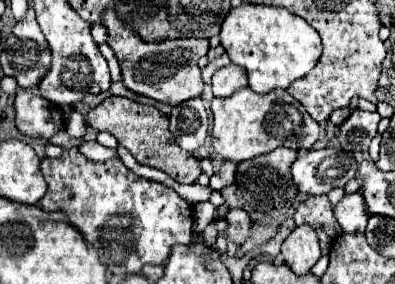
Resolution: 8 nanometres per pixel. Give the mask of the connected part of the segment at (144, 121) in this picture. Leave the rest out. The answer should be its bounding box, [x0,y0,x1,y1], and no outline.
[85,95,201,183]

